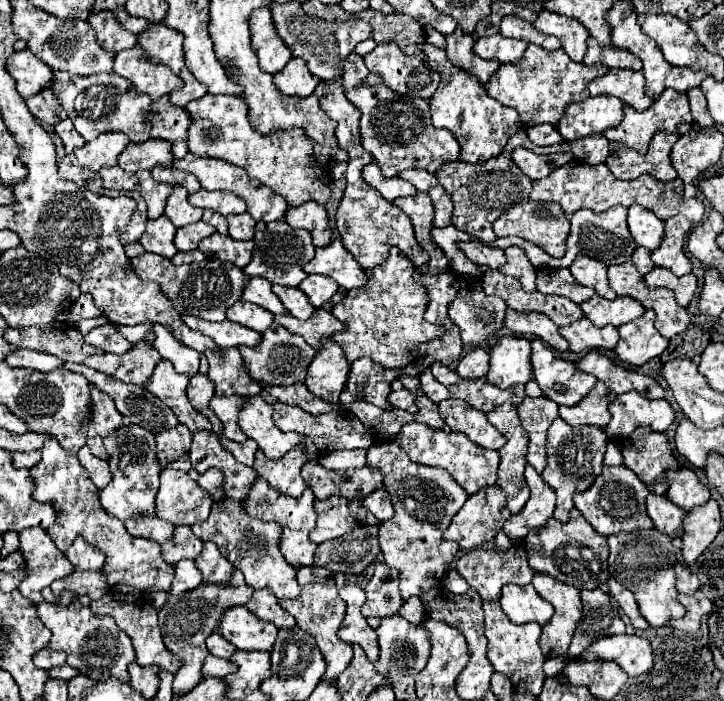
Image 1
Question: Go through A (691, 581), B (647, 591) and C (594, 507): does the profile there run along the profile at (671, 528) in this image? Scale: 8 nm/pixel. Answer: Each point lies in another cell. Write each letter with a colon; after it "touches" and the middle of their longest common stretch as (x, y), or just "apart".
A: apart
B: touches (662, 532)
C: touches (646, 510)

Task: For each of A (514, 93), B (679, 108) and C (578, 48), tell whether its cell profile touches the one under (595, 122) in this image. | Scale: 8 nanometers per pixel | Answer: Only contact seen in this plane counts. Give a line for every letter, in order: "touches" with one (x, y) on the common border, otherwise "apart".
A: touches (567, 105)
B: touches (619, 123)
C: apart

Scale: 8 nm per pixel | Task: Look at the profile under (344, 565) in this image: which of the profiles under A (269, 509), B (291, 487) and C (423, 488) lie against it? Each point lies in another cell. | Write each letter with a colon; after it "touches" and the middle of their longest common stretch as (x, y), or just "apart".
A: touches (314, 554)
B: apart
C: touches (378, 537)

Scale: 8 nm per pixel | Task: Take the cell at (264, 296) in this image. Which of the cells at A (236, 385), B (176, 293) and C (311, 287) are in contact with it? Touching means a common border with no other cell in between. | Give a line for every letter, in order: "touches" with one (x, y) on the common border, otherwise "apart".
A: apart
B: touches (243, 287)
C: apart

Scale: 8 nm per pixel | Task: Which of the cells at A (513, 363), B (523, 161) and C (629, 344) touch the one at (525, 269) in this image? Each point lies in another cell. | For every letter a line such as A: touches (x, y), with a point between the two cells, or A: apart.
A: apart
B: apart
C: apart

